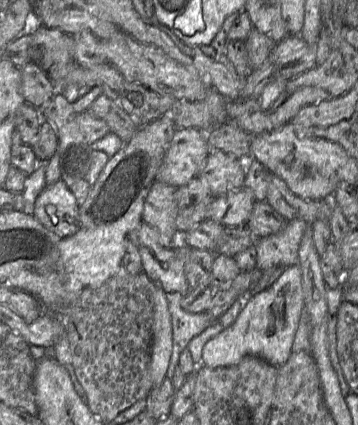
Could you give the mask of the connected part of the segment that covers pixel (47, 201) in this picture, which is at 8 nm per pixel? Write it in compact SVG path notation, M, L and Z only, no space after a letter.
M62 180L45 186L35 200L33 216L60 239L74 235L80 227L76 197Z

